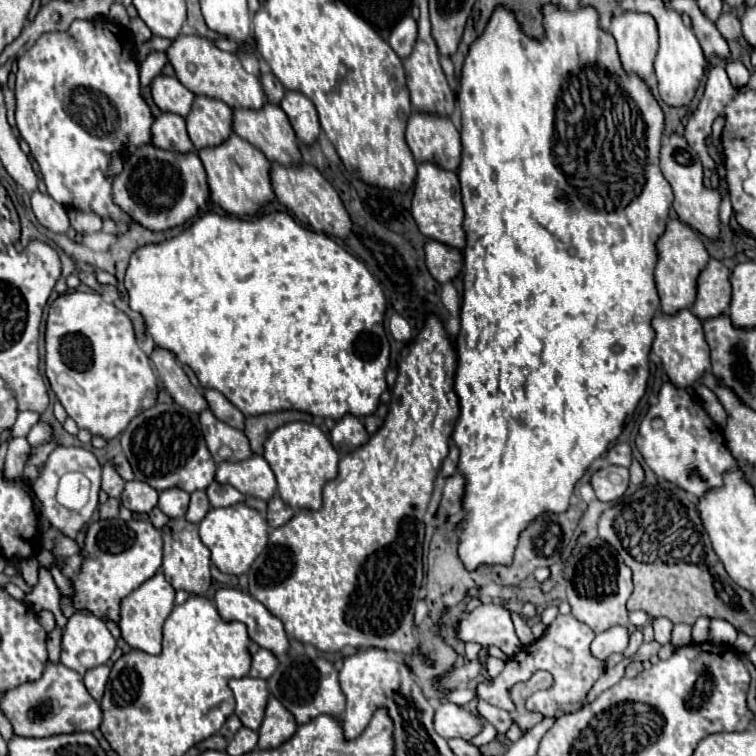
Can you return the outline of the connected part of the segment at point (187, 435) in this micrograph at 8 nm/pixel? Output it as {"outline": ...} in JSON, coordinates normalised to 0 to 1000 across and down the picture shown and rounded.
{"outline":[[[231,532],[229,534],[205,534],[197,542],[179,550],[160,574],[160,590],[179,624],[179,635],[194,638],[200,646],[205,646],[210,651],[221,648],[221,646],[239,646],[245,651],[271,648],[284,635],[284,611],[282,611],[279,598],[274,595],[274,587],[271,587],[271,579],[266,571],[266,561],[263,561],[263,550],[239,540]]]}

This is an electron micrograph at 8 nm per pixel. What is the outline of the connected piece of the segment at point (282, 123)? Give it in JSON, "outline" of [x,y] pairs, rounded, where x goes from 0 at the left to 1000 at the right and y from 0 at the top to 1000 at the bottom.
{"outline":[[[351,138],[345,146],[311,146],[308,172],[321,185],[327,185],[337,196],[343,196],[358,214],[366,214],[372,220],[396,220],[398,217],[398,201],[393,196],[390,175],[380,159],[380,151],[374,151],[374,146],[369,140]]]}

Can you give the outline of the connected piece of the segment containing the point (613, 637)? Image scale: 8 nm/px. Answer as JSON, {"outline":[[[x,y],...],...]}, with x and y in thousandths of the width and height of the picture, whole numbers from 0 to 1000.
{"outline":[[[813,828],[808,833],[800,833],[787,841],[782,849],[782,865],[790,873],[803,873],[813,862],[824,862],[832,852],[832,839],[827,828]]]}

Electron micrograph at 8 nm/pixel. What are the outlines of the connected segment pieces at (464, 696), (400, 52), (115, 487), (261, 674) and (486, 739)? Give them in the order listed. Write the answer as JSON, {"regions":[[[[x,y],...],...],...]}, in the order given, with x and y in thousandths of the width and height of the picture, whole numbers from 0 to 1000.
{"regions":[[[[603,911],[597,914],[594,918],[587,921],[583,927],[585,929],[598,929],[604,933],[615,933],[616,930],[622,929],[627,923],[631,923],[630,915],[626,913],[608,913]]],[[[536,21],[517,42],[515,48],[515,61],[522,66],[522,71],[533,79],[544,71],[546,58],[552,50],[552,29],[544,21]]],[[[142,611],[136,616],[136,635],[134,635],[134,646],[147,656],[147,659],[157,659],[160,651],[163,651],[163,643],[165,643],[165,635],[155,627],[152,616],[147,611]]],[[[343,860],[340,865],[335,865],[332,873],[332,897],[356,897],[366,884],[366,870],[356,862],[356,860]]],[[[642,955],[639,958],[638,967],[630,975],[624,976],[622,979],[622,983],[634,988],[648,983],[656,976],[656,974],[657,967],[655,966],[655,963],[649,958]]]]}

